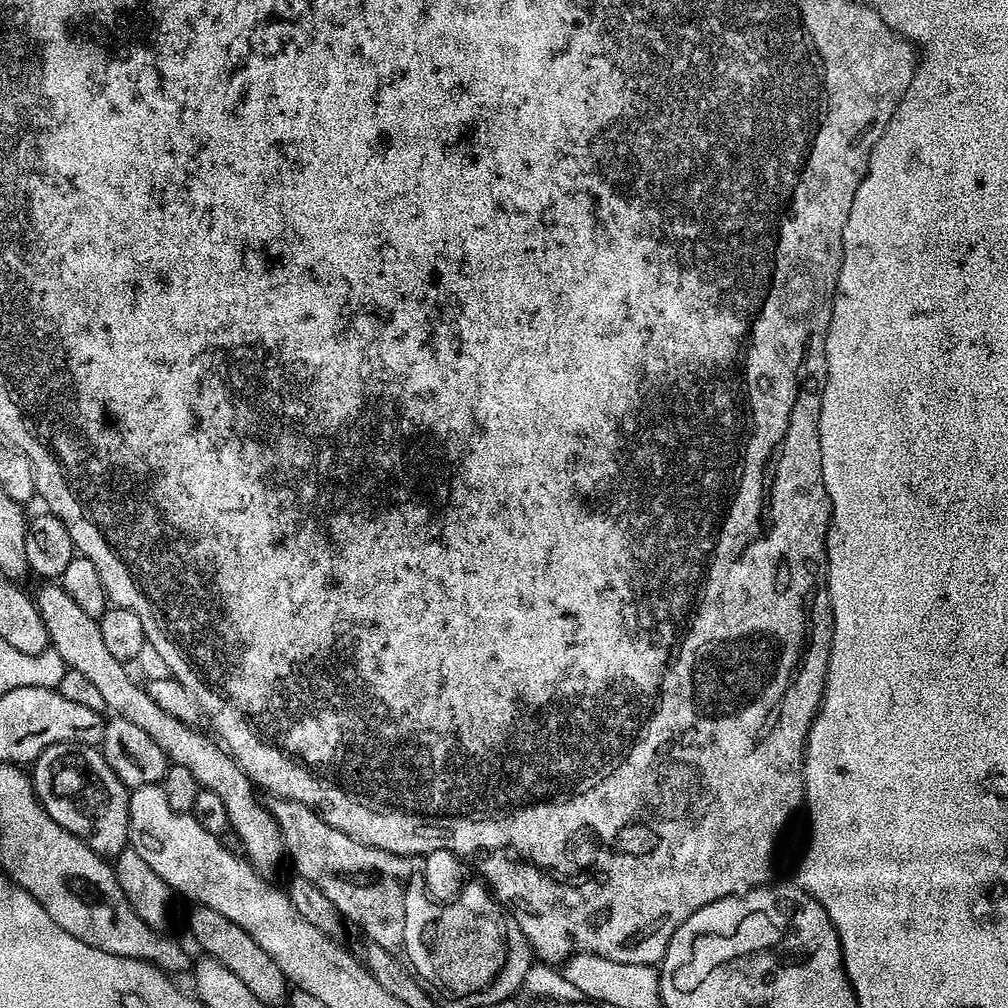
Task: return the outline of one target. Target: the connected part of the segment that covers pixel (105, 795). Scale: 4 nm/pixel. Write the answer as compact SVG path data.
M55 744L34 762L32 787L40 805L70 834L105 858L115 858L128 843L129 789L104 760L103 751L87 744Z

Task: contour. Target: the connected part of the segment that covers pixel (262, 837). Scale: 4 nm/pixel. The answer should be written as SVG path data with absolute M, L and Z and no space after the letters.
M59 583L41 584L44 585L34 592L36 608L42 614L42 622L46 622L51 651L59 654L65 669L83 674L102 693L102 702L109 713L112 711L119 719L134 722L134 726L146 730L146 734L150 734L150 738L162 746L172 764L186 766L193 772L200 788L214 790L214 794L222 798L226 814L230 814L230 829L239 837L244 846L243 855L256 867L257 872L268 874L271 868L278 867L280 859L284 860L286 856L283 835L269 809L256 801L257 789L240 765L211 735L203 736L199 727L183 724L178 722L178 718L166 714L166 710L154 703L141 685L139 688L132 681L126 665L118 662L118 658L114 658L102 642L102 630L97 617L85 614Z

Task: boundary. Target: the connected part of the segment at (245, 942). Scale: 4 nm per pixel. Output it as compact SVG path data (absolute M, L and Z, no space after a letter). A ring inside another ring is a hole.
M199 906L191 910L193 912L188 916L188 932L196 939L196 944L205 957L212 957L226 966L227 970L246 984L247 989L259 1002L275 1006L283 1005L287 1001L290 985L282 970L278 970L278 962L274 962L270 954L266 954L240 926L230 922L224 915L218 914L218 910Z

